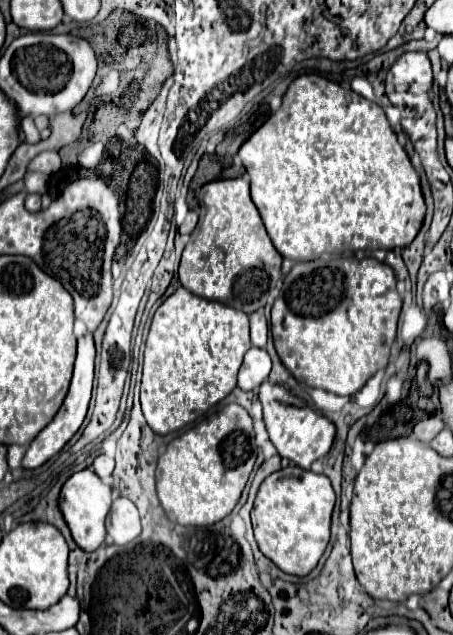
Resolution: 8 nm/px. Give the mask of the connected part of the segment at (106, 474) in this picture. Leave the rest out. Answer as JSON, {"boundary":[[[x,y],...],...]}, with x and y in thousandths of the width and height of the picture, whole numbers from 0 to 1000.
{"boundary":[[[219,717],[219,720],[205,726],[205,742],[210,742],[223,754],[232,754],[232,757],[241,757],[241,751],[245,751],[245,745],[249,745],[249,735],[254,735],[254,726],[249,726],[245,720],[236,720],[236,717]]]}

